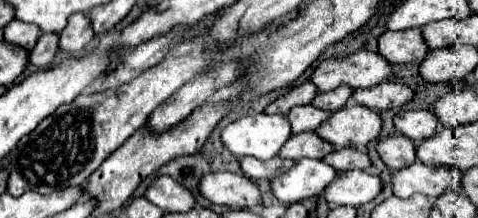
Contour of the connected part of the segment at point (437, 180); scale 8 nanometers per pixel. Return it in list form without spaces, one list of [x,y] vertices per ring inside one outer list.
[[[416,161],[410,167],[392,173],[392,193],[396,197],[422,193],[430,199],[436,199],[446,191],[450,191],[450,169],[446,167],[430,167]]]

